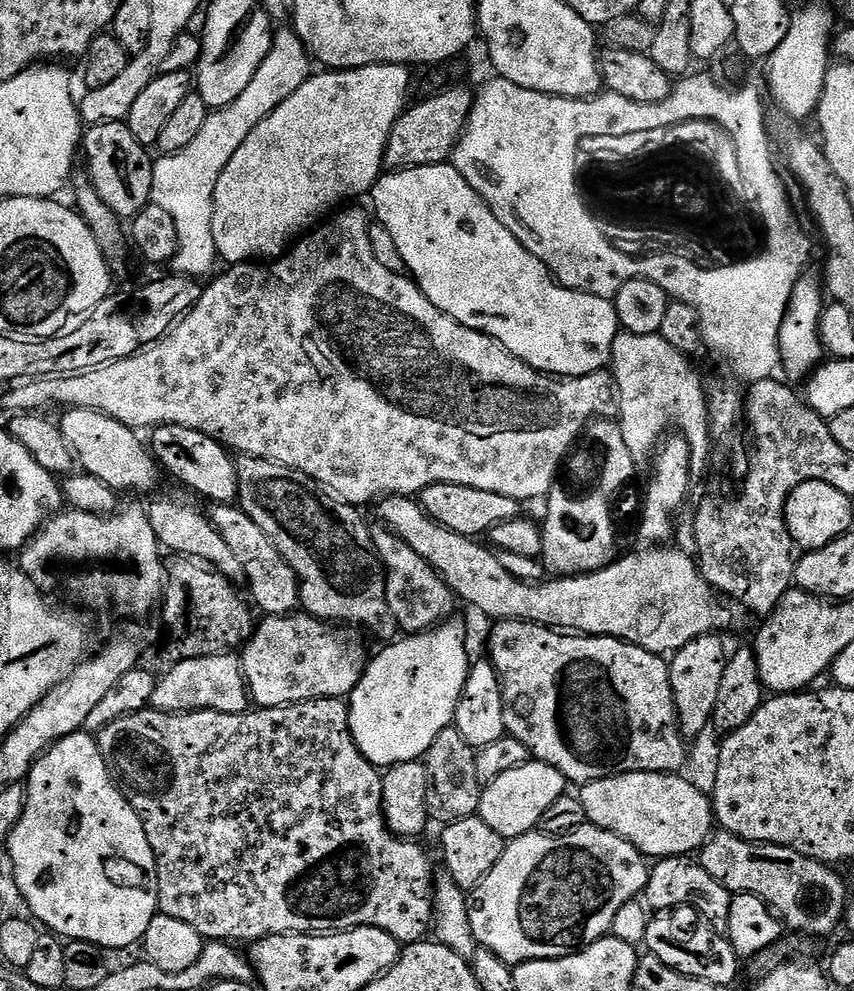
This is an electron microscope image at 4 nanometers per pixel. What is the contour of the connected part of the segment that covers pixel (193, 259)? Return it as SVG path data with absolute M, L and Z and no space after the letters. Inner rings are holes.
M291 27L277 31L272 37L270 54L258 66L258 74L250 78L250 86L242 90L238 102L230 102L230 106L209 111L206 126L202 126L202 134L186 146L186 150L178 150L171 154L161 155L153 163L151 203L162 206L170 218L174 218L174 226L178 226L178 250L176 257L170 262L173 273L182 276L201 278L218 264L216 243L212 219L214 218L214 190L218 186L218 178L222 178L222 170L226 170L230 158L238 154L238 146L246 142L246 138L254 130L254 126L270 115L298 86L308 81L313 75L314 60L308 55L308 48L298 38Z

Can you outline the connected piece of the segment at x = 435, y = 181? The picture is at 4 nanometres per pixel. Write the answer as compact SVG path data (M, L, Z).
M451 163L389 171L376 181L370 199L376 207L375 219L390 230L390 238L398 245L407 275L438 310L470 330L484 332L510 354L550 376L585 376L603 372L611 365L612 344L622 332L615 303L560 284L548 267L498 222L488 203Z

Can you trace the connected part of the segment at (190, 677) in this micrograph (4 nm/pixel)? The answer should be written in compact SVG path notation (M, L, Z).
M223 652L206 658L177 660L172 669L157 679L151 707L162 712L221 712L238 714L249 711L248 683L244 681L244 665L239 655Z

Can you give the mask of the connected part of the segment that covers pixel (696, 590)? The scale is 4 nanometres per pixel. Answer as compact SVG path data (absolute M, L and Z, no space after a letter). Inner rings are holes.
M390 495L383 497L378 506L380 516L384 519L381 521L386 527L402 538L406 546L410 546L410 550L422 554L422 558L426 558L426 562L434 566L437 574L459 599L461 596L470 607L477 608L484 616L489 616L492 622L529 620L535 624L544 624L547 628L567 630L572 634L613 636L657 654L674 653L689 644L696 636L715 633L720 630L716 628L724 624L723 618L716 616L717 593L712 585L705 582L697 561L680 551L679 547L644 546L648 548L642 549L641 552L632 552L629 556L621 555L611 564L599 568L597 572L589 572L582 576L523 580L510 574L510 570L502 566L500 556L491 547L483 548L475 539L442 526L428 516L415 499Z

